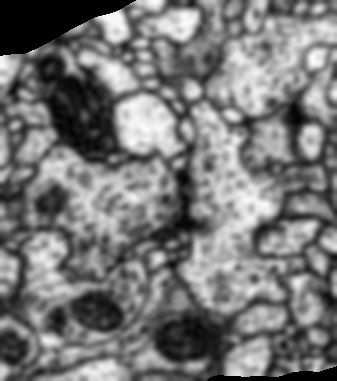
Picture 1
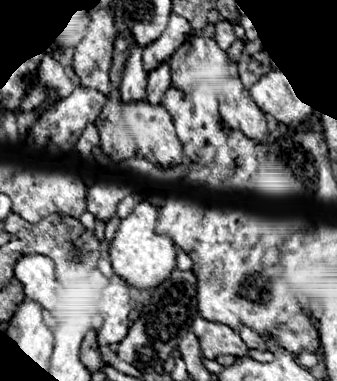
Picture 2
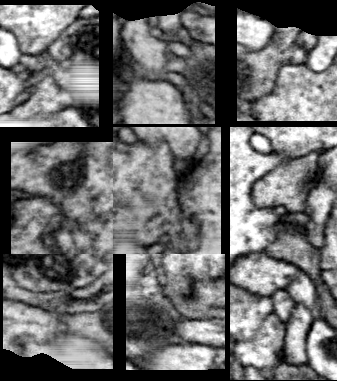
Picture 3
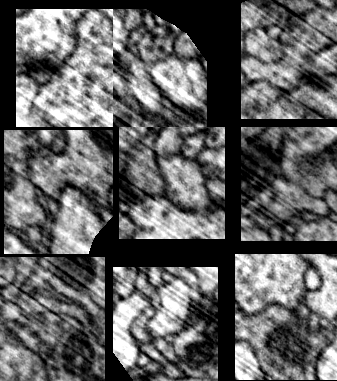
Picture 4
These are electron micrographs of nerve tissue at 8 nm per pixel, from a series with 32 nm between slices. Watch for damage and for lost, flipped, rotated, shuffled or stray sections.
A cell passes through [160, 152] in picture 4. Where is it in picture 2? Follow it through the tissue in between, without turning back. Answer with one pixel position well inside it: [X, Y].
[132, 88]

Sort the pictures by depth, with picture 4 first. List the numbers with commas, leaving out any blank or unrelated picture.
4, 3, 2, 1

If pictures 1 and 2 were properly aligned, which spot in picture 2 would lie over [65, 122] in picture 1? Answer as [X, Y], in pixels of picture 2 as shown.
[182, 318]

